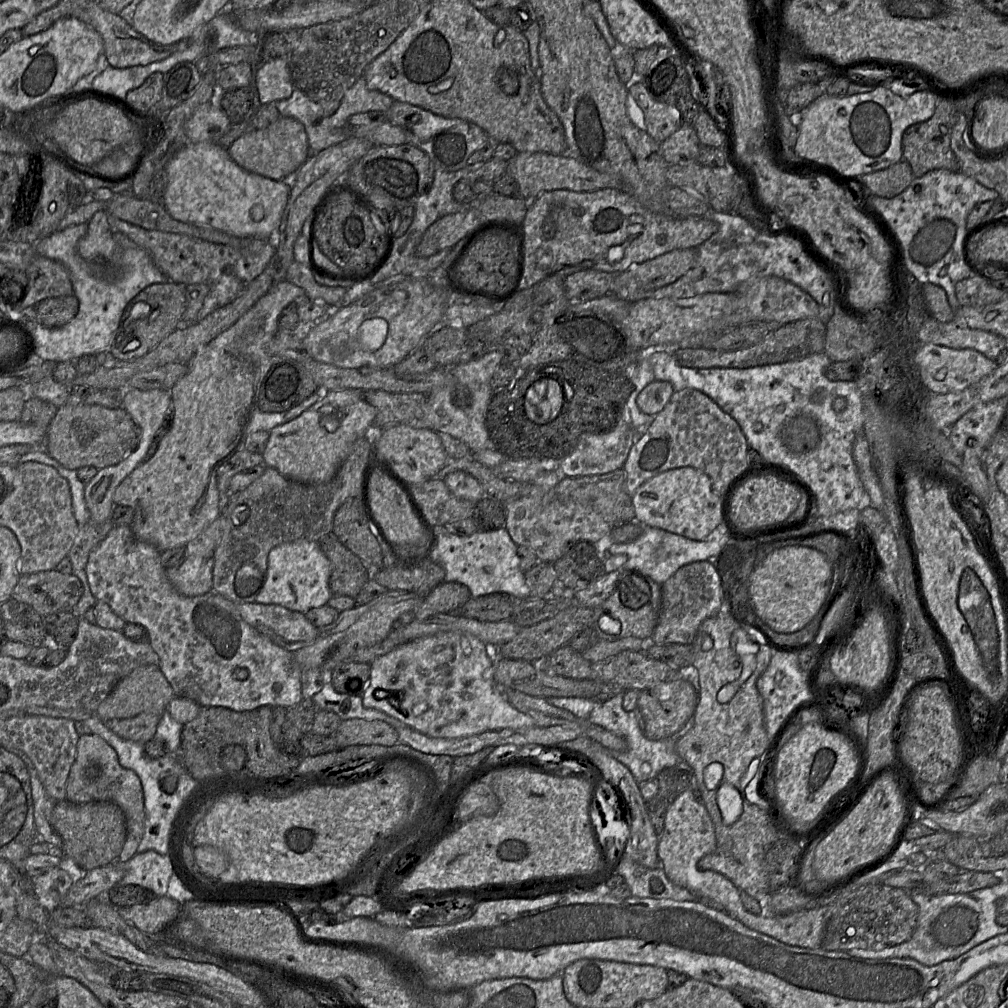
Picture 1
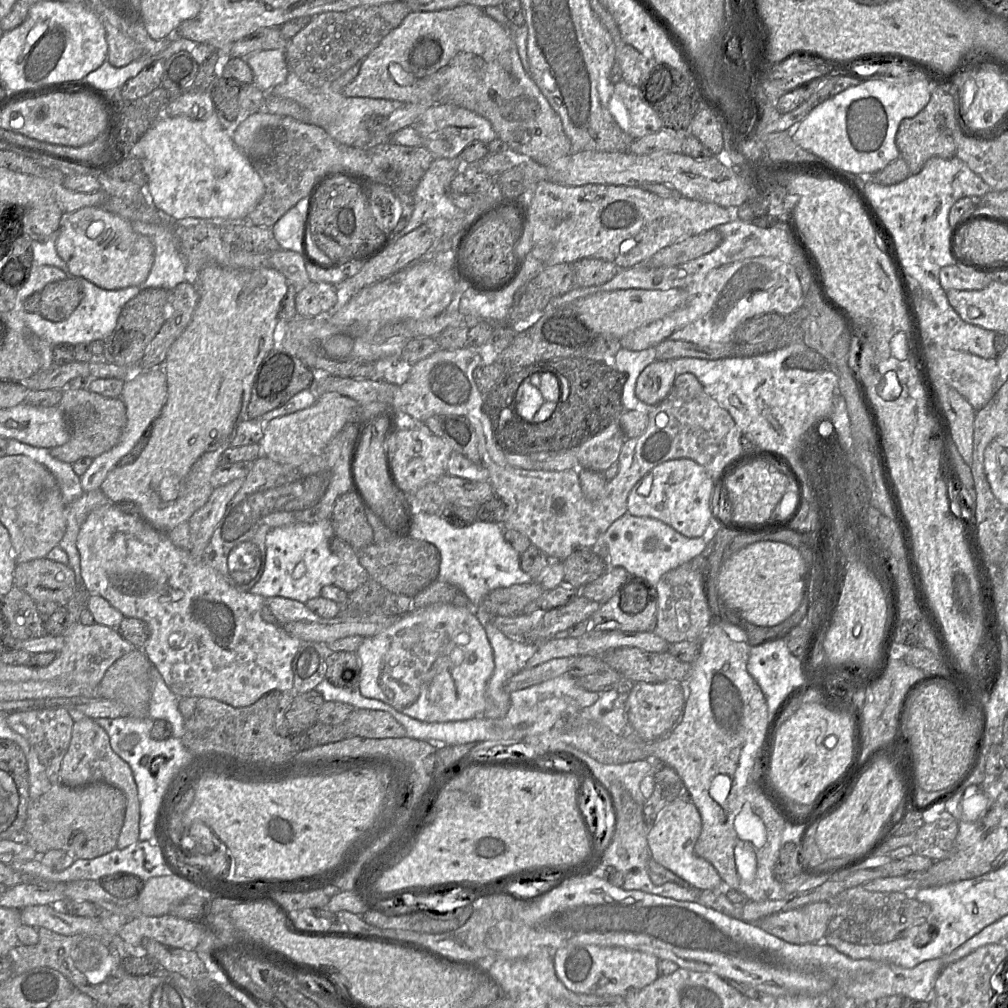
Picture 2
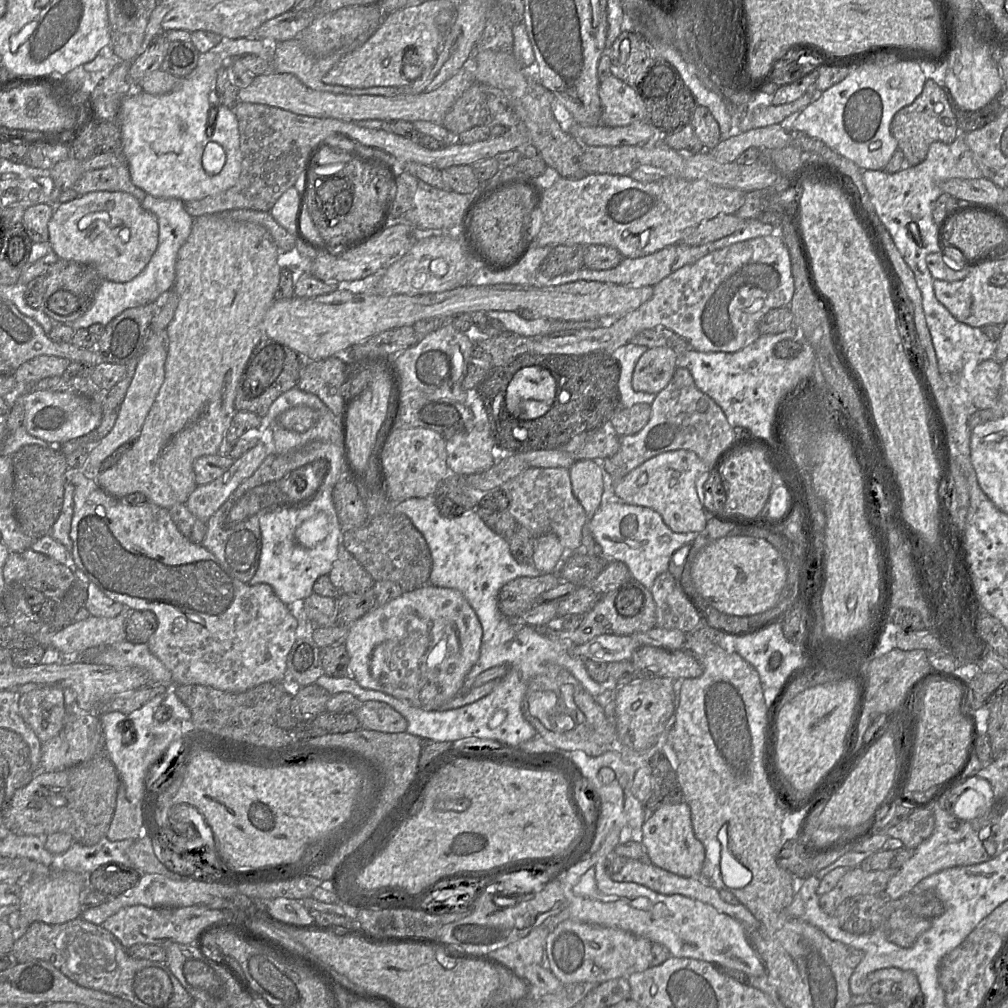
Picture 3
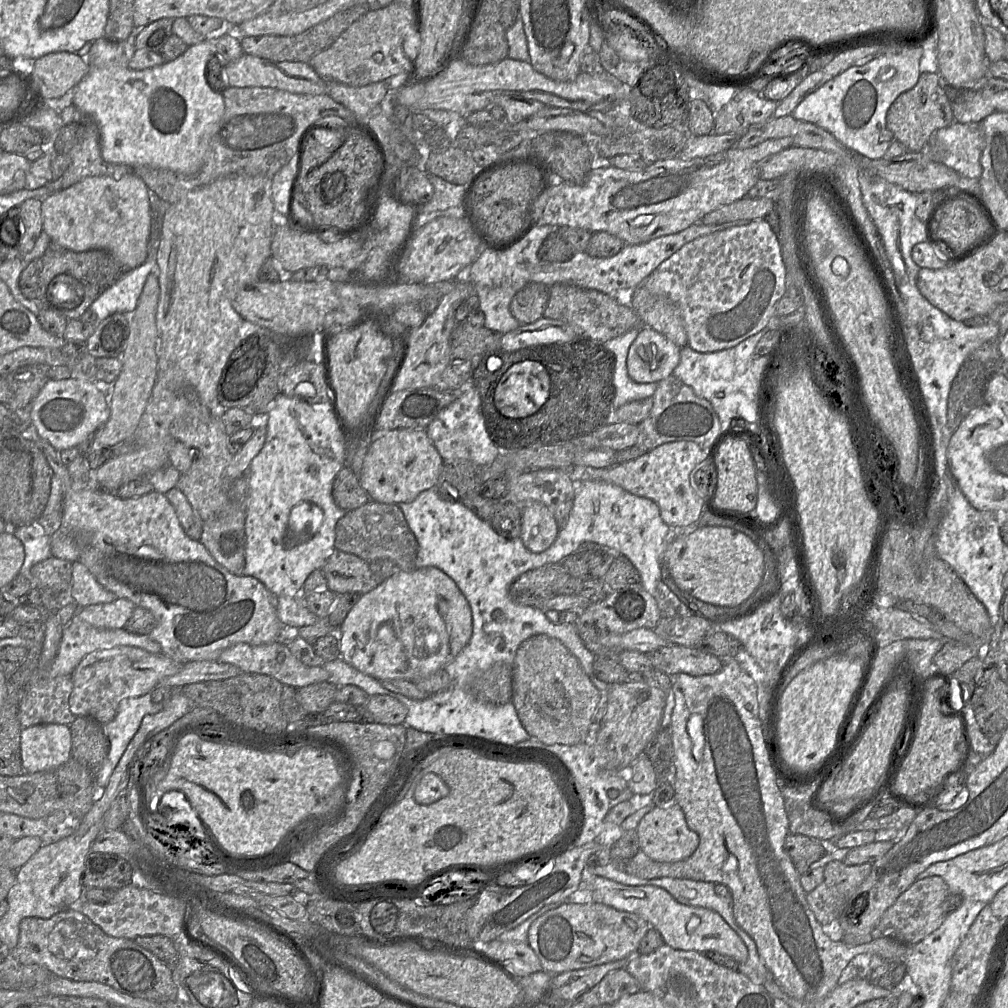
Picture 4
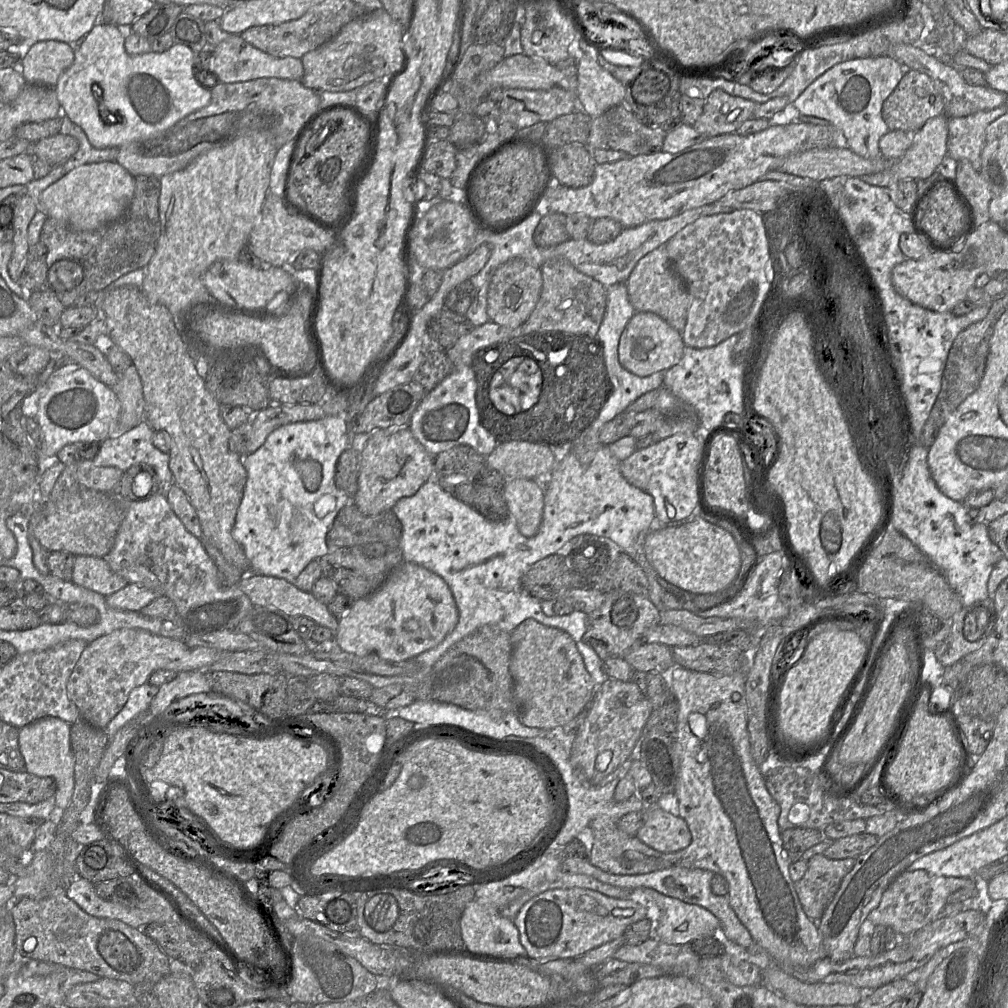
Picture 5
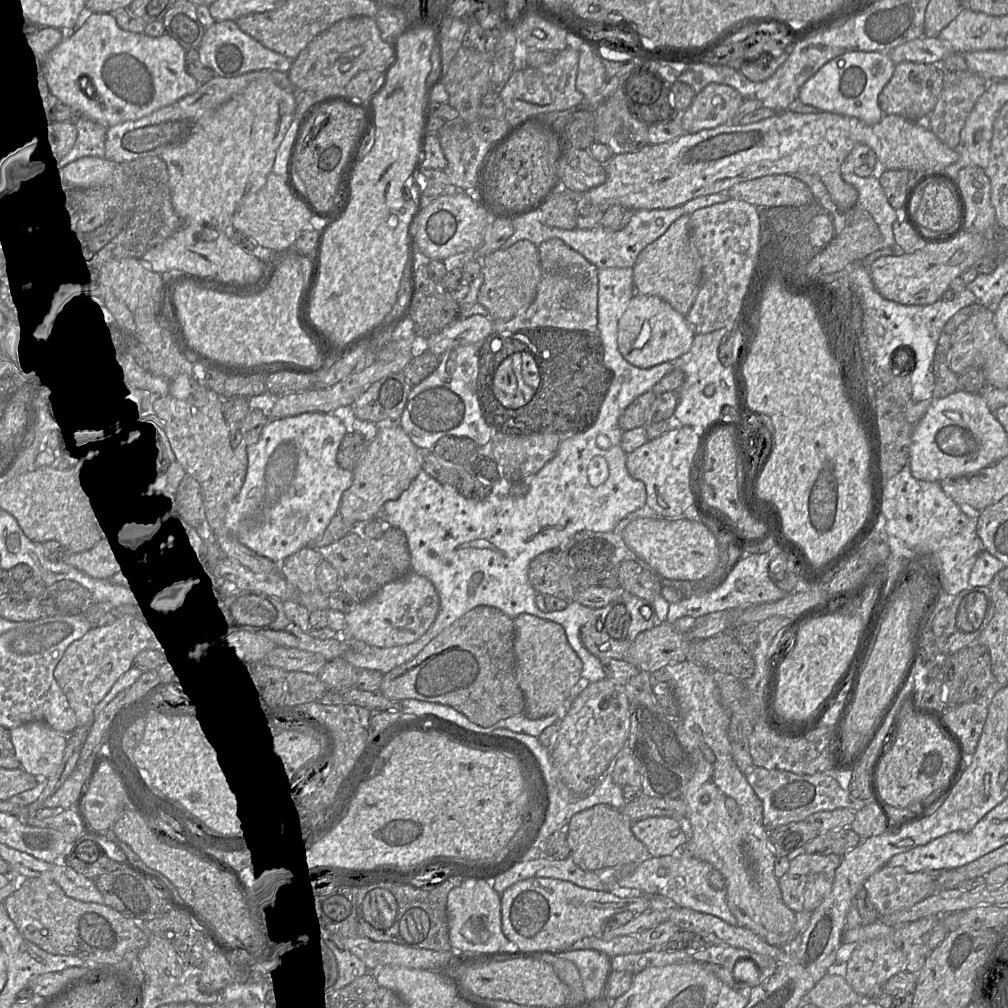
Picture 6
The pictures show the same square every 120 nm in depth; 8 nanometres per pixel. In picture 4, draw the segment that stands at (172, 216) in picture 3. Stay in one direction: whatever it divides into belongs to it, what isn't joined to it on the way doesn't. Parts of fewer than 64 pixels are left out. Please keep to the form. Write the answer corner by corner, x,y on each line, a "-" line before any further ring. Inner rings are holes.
162,215
153,217
149,254
147,260
133,270
127,271
116,283
104,291
89,307
99,319
117,312
134,312
146,280
154,267
161,240

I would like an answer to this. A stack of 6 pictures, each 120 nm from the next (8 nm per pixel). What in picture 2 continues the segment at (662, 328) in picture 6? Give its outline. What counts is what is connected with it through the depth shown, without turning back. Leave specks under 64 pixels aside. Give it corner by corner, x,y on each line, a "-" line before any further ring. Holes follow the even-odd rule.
655,360
639,375
635,394
646,404
658,405
671,391
676,373
668,360

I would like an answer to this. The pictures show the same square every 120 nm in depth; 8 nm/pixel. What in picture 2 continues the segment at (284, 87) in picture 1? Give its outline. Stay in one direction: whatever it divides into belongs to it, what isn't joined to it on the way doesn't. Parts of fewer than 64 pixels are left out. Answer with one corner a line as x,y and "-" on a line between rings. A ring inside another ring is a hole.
272,49
252,53
244,58
253,72
253,82
264,93
282,84
289,73
283,50

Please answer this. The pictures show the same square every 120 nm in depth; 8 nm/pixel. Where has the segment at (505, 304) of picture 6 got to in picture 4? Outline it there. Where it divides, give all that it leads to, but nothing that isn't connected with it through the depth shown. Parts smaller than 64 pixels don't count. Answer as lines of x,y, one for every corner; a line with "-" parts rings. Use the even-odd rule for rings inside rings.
527,283
512,298
510,309
521,324
533,323
544,317
548,302
548,286
542,283

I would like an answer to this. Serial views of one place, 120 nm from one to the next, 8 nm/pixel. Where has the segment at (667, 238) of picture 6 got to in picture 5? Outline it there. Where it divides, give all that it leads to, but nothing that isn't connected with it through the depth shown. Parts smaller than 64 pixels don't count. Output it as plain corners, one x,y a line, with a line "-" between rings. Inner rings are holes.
666,243
642,257
627,282
629,300
636,312
652,312
682,333
687,319
690,295
686,284
674,270
669,260

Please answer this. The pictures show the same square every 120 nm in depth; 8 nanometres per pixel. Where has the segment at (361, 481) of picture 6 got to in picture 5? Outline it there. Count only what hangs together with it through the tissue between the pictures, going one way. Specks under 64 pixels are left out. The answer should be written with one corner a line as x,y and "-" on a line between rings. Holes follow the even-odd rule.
389,427
376,430
360,454
358,490
354,505
367,516
392,509
404,497
411,497
432,477
434,457
415,438
409,427

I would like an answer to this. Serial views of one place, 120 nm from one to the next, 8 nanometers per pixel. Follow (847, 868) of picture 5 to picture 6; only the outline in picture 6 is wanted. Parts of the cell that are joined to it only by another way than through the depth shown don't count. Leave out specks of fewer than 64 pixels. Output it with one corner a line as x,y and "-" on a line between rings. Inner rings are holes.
800,854
789,860
788,871
778,879
782,900
793,912
812,913
829,894
841,856
836,854

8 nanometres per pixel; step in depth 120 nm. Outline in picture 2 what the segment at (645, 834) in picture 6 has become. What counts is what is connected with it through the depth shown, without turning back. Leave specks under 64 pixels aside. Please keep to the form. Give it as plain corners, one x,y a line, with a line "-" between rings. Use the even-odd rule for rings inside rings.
677,797
668,803
648,826
646,839
650,857
663,867
687,881
690,886
705,890
723,890
724,883
707,860
695,854
694,846
701,833
700,813
689,797

